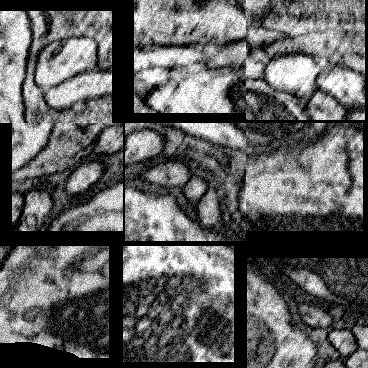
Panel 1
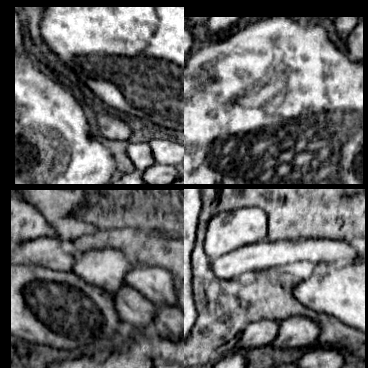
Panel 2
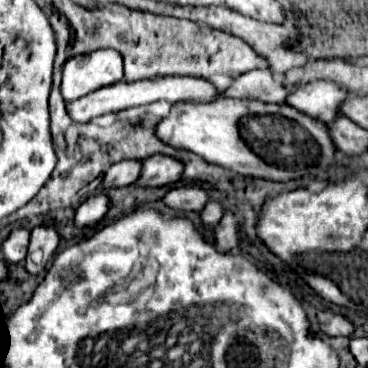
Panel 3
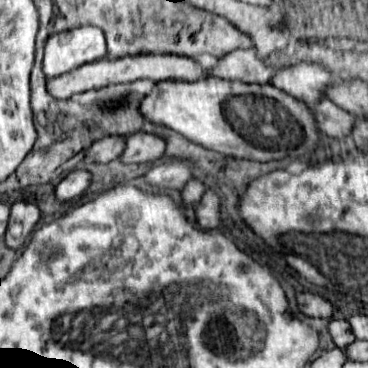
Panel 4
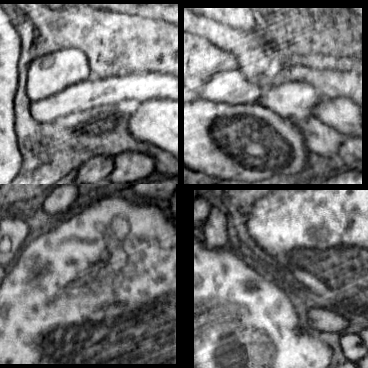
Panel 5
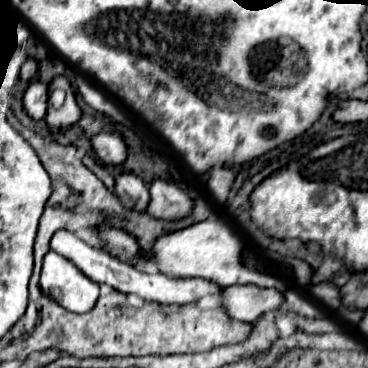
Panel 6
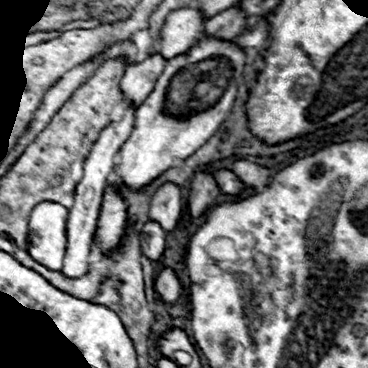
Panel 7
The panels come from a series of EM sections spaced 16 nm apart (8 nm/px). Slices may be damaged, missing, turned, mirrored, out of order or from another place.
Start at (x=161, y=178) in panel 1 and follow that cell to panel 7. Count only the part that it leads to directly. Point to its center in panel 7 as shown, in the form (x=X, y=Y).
(x=204, y=192)

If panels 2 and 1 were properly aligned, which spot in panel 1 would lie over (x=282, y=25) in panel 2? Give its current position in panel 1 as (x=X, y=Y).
(x=133, y=194)

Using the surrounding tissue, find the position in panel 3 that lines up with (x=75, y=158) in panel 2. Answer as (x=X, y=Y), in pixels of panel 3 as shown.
(x=296, y=356)

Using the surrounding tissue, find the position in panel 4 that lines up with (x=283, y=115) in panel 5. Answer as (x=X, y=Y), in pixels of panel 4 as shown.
(x=297, y=96)

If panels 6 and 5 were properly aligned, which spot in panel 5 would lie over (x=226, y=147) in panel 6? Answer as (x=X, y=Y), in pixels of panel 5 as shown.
(x=213, y=264)

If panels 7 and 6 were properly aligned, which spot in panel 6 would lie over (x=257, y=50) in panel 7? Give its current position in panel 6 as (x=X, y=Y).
(x=324, y=257)

